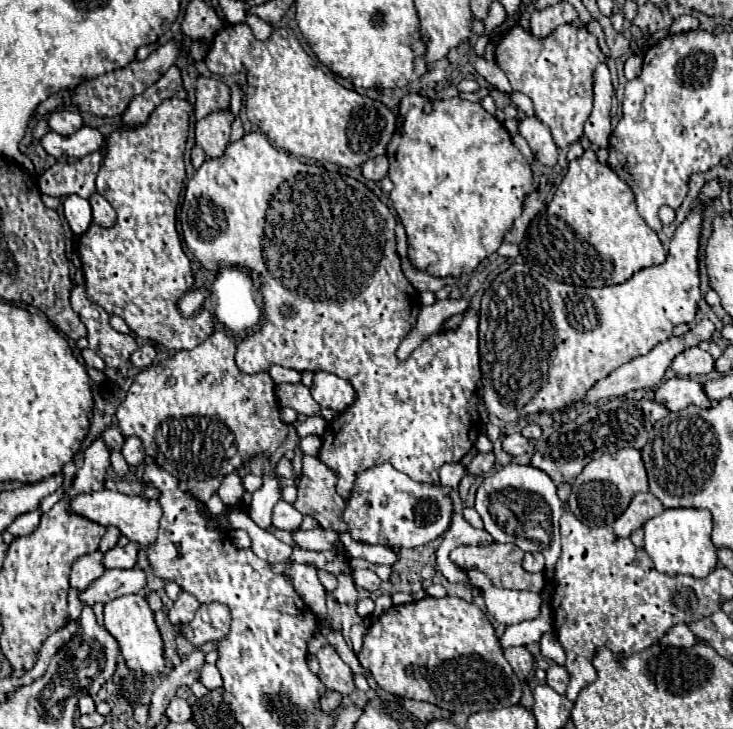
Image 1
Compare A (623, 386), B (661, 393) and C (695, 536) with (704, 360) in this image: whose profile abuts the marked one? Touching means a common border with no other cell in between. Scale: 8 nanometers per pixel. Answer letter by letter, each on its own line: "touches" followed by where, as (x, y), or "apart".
A: touches (682, 351)
B: touches (686, 376)
C: apart

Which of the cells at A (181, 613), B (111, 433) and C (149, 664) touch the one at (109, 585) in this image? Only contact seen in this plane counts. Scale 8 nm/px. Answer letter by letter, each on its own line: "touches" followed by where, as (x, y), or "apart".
A: apart
B: apart
C: touches (122, 595)

